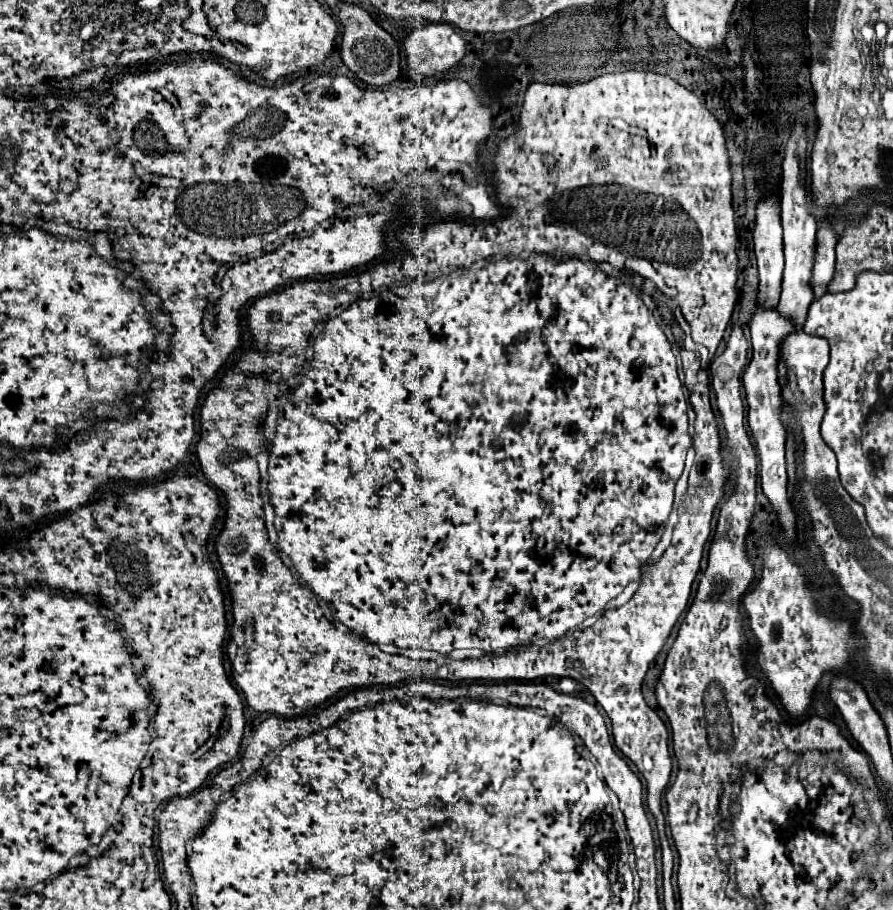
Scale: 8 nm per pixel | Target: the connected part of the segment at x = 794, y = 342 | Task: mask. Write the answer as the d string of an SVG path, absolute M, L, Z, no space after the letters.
M805 331L791 333L783 341L781 361L785 365L827 365L829 343L825 337L809 335Z

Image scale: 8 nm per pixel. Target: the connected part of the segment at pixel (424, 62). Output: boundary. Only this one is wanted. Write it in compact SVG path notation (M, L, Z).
M447 23L415 29L405 38L405 53L410 69L431 77L461 61L465 41Z

